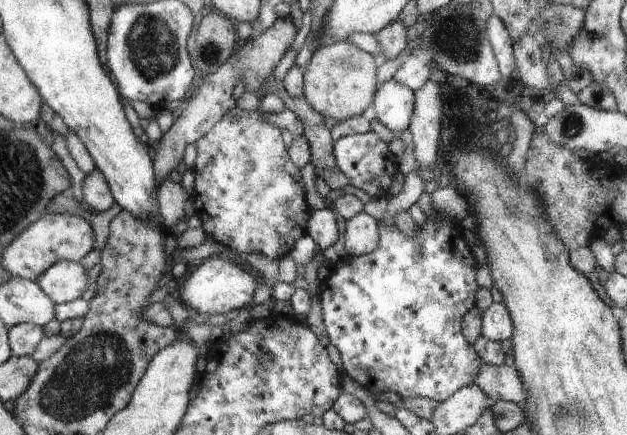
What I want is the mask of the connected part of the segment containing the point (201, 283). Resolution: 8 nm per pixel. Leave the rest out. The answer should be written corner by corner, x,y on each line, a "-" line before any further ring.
214,255
203,263
192,267
180,285
180,300
198,313
228,313
232,309
249,308
253,303
256,285
261,279
249,268
225,261

